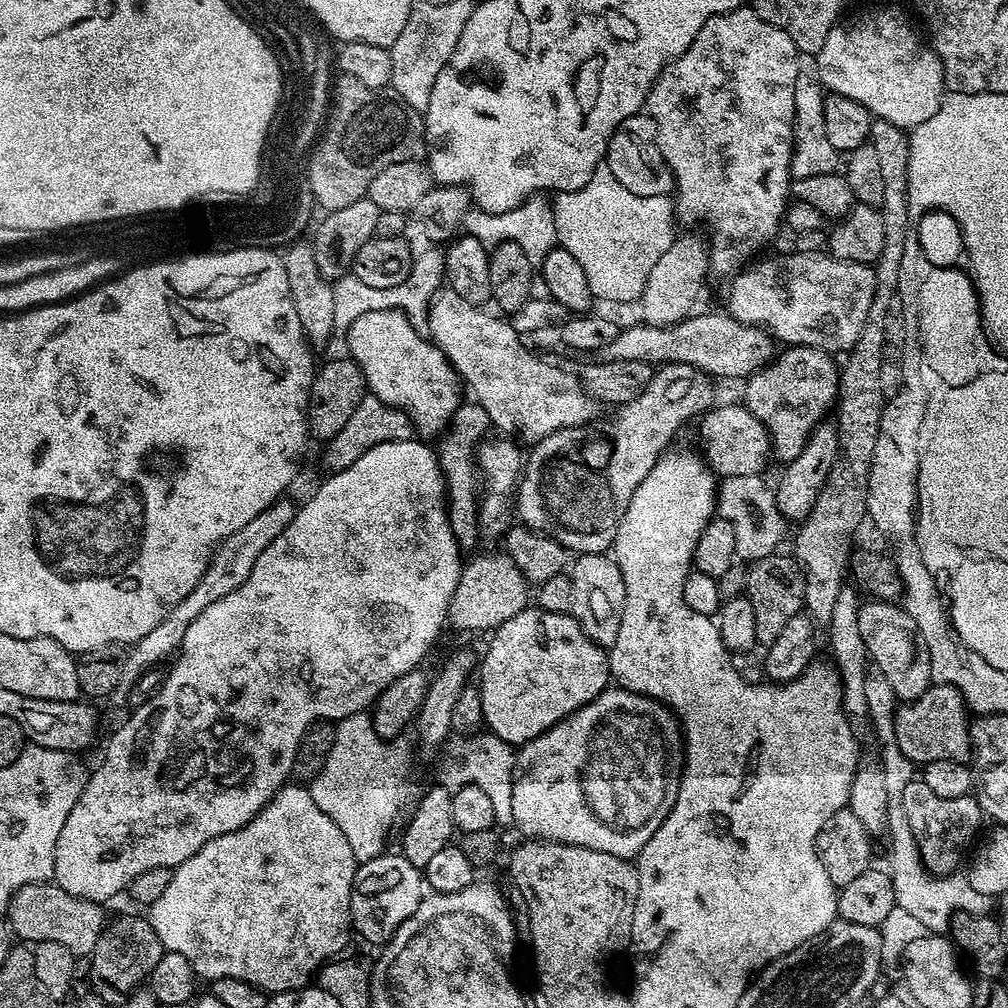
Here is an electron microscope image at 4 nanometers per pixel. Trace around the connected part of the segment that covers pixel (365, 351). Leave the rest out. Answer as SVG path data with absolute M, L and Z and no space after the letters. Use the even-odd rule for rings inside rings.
M395 307L374 310L353 322L346 333L347 355L359 364L371 395L411 417L421 437L439 433L462 403L461 377L436 344L428 338L423 340L415 326L396 311Z

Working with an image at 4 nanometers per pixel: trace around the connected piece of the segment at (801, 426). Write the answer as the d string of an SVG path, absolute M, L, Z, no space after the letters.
M792 346L773 364L765 363L747 377L743 407L764 424L771 451L781 462L798 458L816 425L833 411L840 391L838 364L827 351L816 347Z

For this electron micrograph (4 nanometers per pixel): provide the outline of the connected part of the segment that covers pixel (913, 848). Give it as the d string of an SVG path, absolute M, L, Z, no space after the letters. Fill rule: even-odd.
M916 841L913 844L908 844L908 848L896 848L895 844L890 842L888 856L890 857L888 872L892 877L897 905L919 920L925 931L932 934L945 933L945 929L947 926L949 929L957 914L980 914L987 909L985 908L988 904L987 897L978 894L970 886L967 877L960 876L960 874L934 877L928 873L923 865L920 848ZM962 910L965 912L960 912Z

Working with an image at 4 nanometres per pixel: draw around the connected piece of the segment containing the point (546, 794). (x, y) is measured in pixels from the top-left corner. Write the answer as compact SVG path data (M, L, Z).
M609 686L571 716L523 745L519 749L520 777L510 784L510 820L516 823L521 837L571 844L623 858L639 854L676 801L675 791L669 788L668 792L668 779L676 784L681 778L681 773L672 773L668 765L668 734L679 739L682 728L676 722L667 728L667 715L665 705L651 696L630 692L623 686Z

